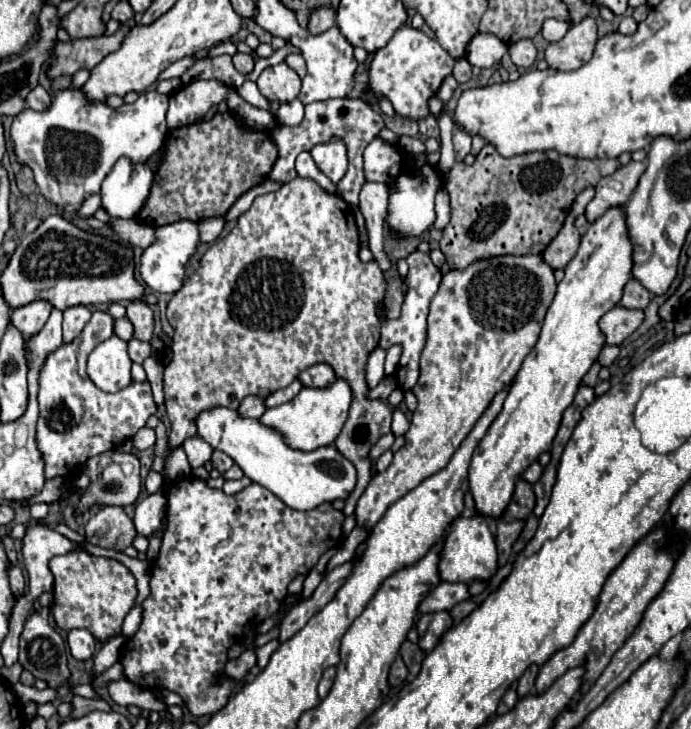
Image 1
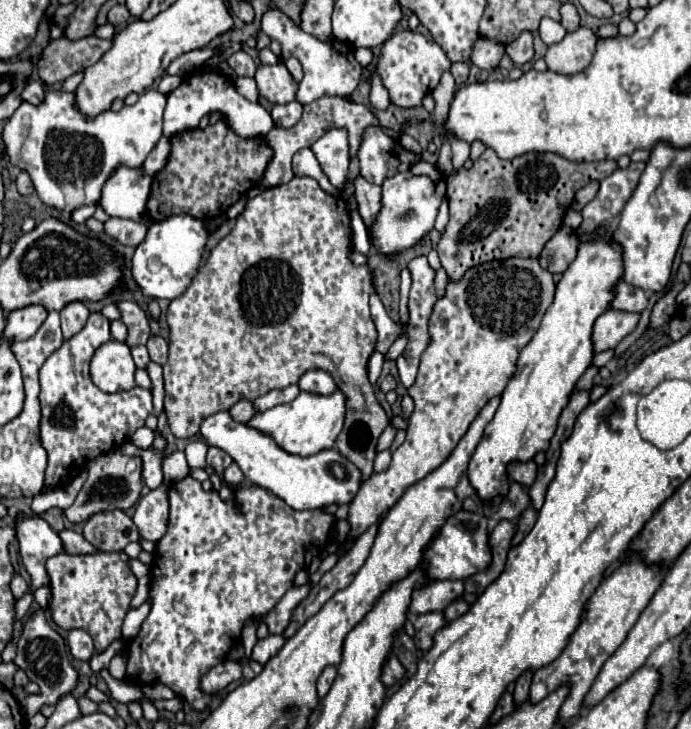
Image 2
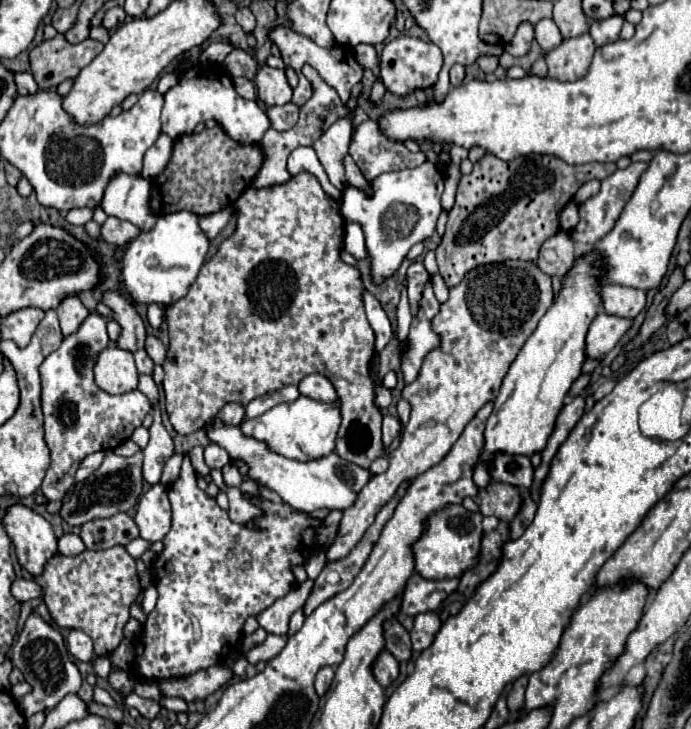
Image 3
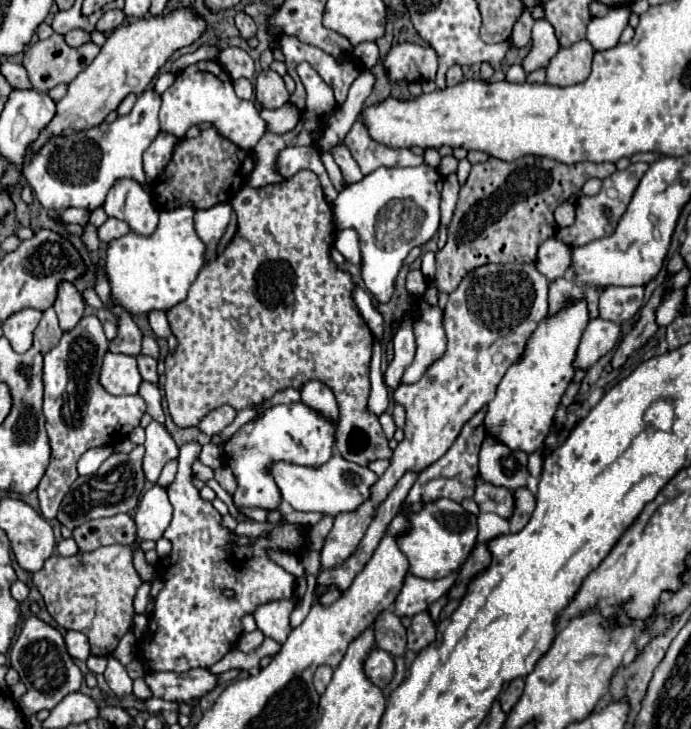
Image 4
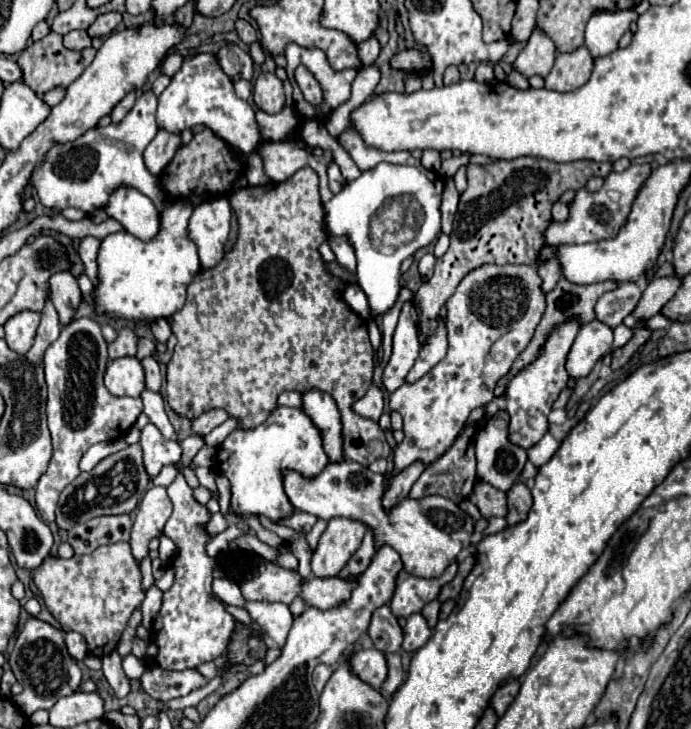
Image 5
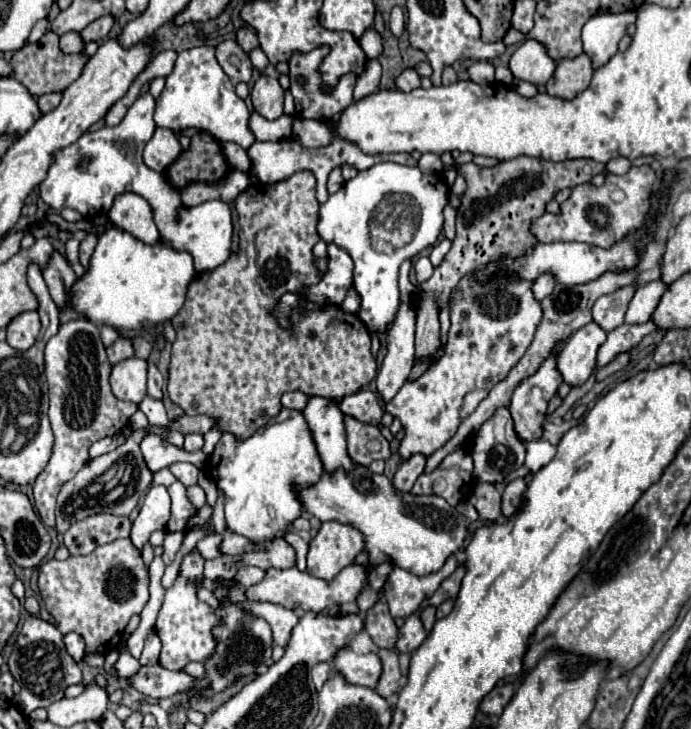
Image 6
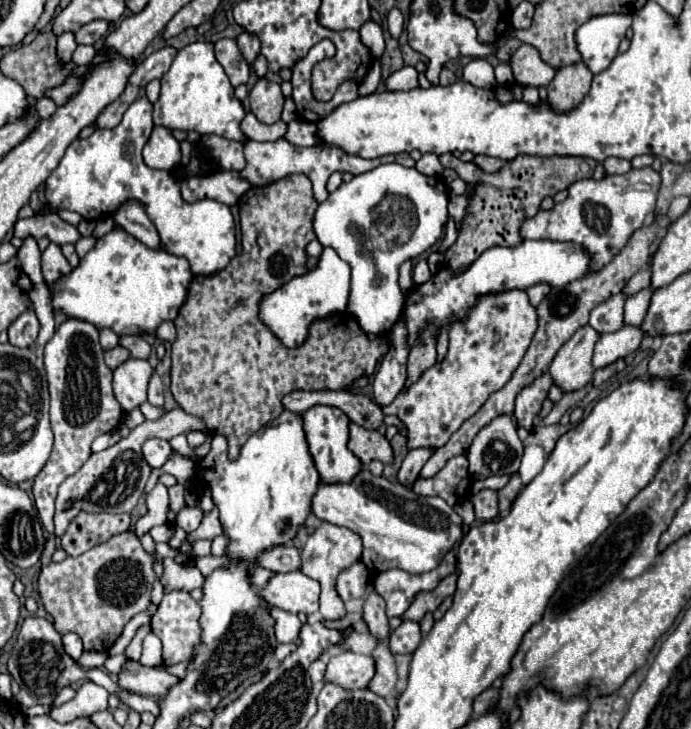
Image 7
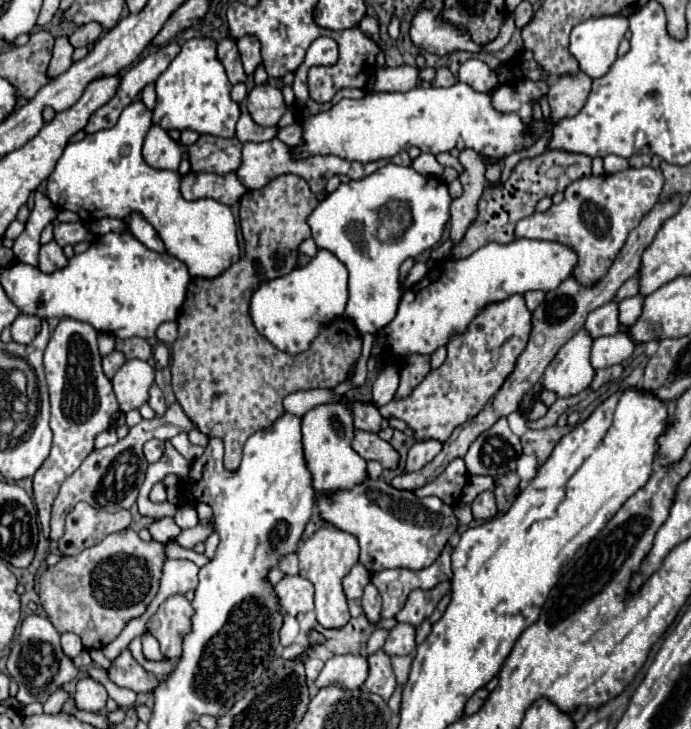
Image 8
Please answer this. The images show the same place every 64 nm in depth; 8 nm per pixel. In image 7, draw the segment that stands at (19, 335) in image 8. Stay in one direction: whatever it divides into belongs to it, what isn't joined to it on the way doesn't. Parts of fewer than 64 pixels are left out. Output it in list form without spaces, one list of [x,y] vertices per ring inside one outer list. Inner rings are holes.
[[[30,308],[30,310],[26,310],[24,314],[20,314],[10,324],[10,328],[8,328],[10,344],[18,346],[18,348],[28,348],[28,346],[32,346],[36,342],[38,330],[40,330],[40,324],[38,324],[36,312]]]

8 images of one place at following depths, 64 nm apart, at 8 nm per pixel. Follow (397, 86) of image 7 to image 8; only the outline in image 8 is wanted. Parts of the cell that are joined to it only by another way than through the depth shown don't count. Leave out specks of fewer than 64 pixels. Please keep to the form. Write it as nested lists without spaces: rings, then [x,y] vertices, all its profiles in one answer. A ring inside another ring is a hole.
[[[378,68],[376,70],[376,92],[408,92],[418,86],[418,68]]]

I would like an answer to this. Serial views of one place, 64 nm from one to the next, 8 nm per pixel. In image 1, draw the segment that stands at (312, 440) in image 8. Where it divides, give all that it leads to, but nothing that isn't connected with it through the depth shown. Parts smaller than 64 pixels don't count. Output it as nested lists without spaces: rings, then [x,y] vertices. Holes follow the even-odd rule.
[[[320,362],[320,364],[306,368],[298,378],[304,386],[324,386],[324,384],[330,384],[336,378],[336,374],[334,374],[330,364]]]

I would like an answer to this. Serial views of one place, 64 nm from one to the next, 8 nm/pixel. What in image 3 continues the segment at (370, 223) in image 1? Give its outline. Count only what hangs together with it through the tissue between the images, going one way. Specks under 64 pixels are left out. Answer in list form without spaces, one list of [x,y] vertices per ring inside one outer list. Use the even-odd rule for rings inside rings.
[[[346,156],[344,158],[344,164],[346,164],[346,180],[348,180],[348,184],[350,186],[354,186],[354,188],[358,188],[358,190],[362,190],[362,192],[372,192],[370,190],[370,184],[368,184],[368,180],[360,174],[360,170],[356,168],[356,164],[354,164],[354,160],[350,158],[350,156]]]

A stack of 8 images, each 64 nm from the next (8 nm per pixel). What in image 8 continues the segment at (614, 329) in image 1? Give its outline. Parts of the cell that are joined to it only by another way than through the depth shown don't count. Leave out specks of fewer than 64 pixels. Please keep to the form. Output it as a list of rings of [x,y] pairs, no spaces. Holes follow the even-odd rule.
[[[582,328],[576,332],[576,336],[572,336],[572,340],[568,340],[548,364],[542,388],[556,392],[560,398],[580,394],[588,388],[594,378],[594,368],[590,364],[592,342],[594,340],[588,330]]]

